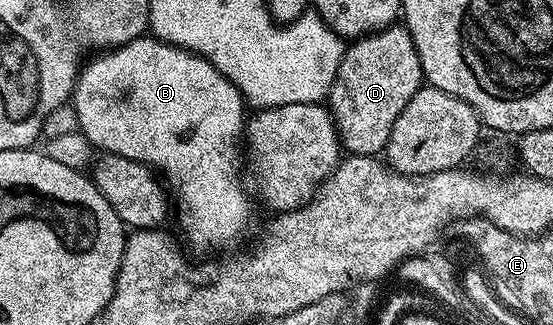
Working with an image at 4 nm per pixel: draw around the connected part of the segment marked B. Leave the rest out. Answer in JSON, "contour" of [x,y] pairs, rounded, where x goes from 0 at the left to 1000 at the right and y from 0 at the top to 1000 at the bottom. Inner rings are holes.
{"contour":[[[260,108],[224,142],[201,148],[172,169],[143,218],[130,317],[141,354],[141,391],[161,425],[172,458],[203,480],[222,480],[233,492],[244,492],[298,545],[304,557],[306,588],[311,594],[313,625],[318,631],[318,665],[322,652],[322,689],[340,735],[353,738],[358,751],[380,751],[385,738],[423,738],[429,726],[443,720],[445,698],[452,689],[452,603],[445,594],[443,572],[438,569],[441,468],[434,452],[434,434],[439,428],[441,385],[448,366],[448,323],[427,277],[427,265],[420,265],[420,252],[412,252],[412,240],[405,240],[405,228],[398,228],[398,215],[391,215],[391,203],[383,203],[367,172],[342,160],[338,148],[320,148],[315,135],[298,135],[295,123],[280,123],[277,108]]]}

